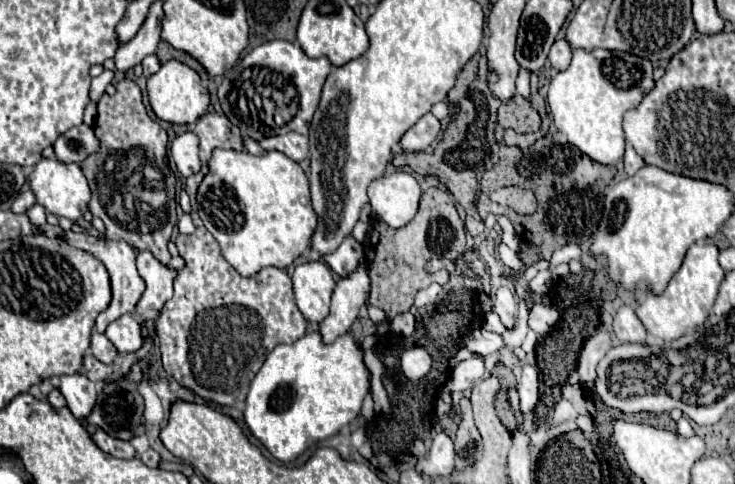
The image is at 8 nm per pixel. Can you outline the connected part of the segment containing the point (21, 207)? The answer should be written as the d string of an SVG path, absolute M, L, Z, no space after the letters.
M25 190L25 192L21 192L17 198L15 198L15 202L13 202L13 212L15 214L23 214L27 208L31 208L35 204L35 196L33 196L33 192L31 190Z

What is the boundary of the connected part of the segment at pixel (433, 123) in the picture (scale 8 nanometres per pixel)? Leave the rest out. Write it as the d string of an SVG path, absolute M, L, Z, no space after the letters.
M425 114L417 120L415 126L411 126L403 138L401 138L401 148L403 152L419 152L419 150L425 150L427 146L433 144L433 140L437 138L441 130L441 124L439 120L433 116L433 114Z

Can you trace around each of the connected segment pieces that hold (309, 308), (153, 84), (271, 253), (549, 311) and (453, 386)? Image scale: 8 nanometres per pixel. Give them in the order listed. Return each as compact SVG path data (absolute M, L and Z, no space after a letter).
M321 260L303 262L295 266L291 278L295 302L303 316L313 324L325 320L325 316L329 314L329 300L335 286L331 268Z
M169 60L147 80L147 94L153 112L171 124L195 124L209 106L209 90L201 84L199 74L179 60Z
M215 150L209 162L209 174L203 178L199 192L199 216L205 228L219 242L221 254L241 276L255 276L267 266L285 270L291 266L309 246L317 228L317 216L309 200L309 180L301 166L285 154L273 150L267 156L251 156L247 152Z
M533 304L533 308L529 310L529 328L535 330L537 334L545 336L545 332L549 332L549 328L553 328L553 324L557 324L557 310L553 306L547 304Z
M473 356L465 362L461 362L453 372L451 372L451 378L447 382L449 390L453 392L467 392L471 390L471 386L475 382L479 382L485 374L485 364L483 364L483 358L481 356Z

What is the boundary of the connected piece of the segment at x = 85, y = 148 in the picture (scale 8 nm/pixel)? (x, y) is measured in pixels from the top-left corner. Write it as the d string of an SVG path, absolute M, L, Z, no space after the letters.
M79 124L57 138L53 144L55 154L61 162L83 162L85 156L97 150L97 138L93 136L93 128L87 124Z

